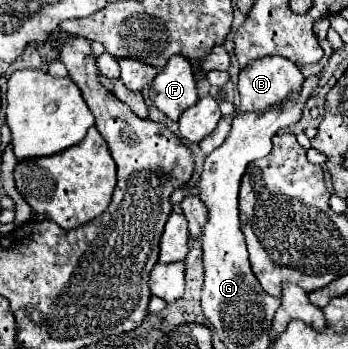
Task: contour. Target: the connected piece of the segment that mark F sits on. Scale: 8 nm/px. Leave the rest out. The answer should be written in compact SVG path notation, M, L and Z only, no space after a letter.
M171 57L149 87L149 99L171 121L179 121L181 113L199 99L193 69L185 57Z

